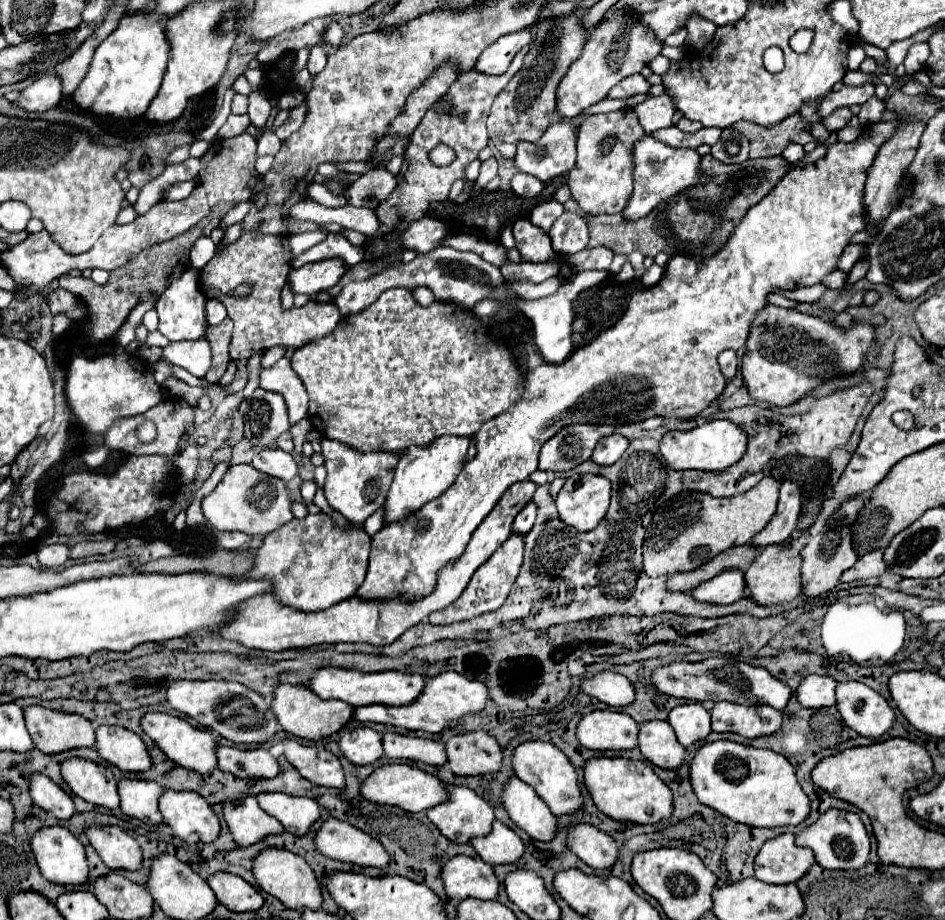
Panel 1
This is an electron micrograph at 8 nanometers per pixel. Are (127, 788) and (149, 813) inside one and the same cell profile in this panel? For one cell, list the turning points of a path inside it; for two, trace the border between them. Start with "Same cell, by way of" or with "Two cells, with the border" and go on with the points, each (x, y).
Same cell, by way of (141, 797)

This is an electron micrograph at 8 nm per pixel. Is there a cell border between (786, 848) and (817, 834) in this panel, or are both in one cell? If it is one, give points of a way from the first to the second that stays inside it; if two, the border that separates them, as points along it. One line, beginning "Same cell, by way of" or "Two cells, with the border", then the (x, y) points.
Two cells, with the border (796, 835), (797, 846), (807, 847), (813, 850), (816, 856), (816, 865)

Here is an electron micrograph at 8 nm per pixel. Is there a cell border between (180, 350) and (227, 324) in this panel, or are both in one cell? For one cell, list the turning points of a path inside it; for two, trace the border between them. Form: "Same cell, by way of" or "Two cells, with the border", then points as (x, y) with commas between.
Two cells, with the border (205, 337), (206, 340), (208, 340), (209, 342), (210, 349), (212, 352), (212, 362), (209, 368), (209, 372), (207, 372), (205, 378)

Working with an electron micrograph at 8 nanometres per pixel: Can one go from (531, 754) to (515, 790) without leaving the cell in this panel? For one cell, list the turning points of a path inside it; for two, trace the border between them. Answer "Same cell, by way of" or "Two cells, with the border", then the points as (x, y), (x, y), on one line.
Two cells, with the border (514, 775), (519, 780), (525, 782), (525, 784), (533, 787), (537, 796), (558, 817)

